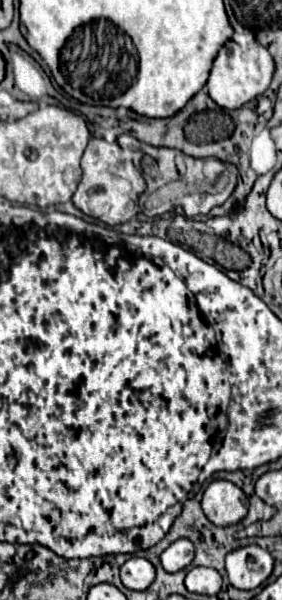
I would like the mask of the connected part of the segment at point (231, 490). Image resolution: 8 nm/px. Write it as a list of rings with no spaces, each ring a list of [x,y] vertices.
[[[212,481],[202,497],[202,509],[210,523],[230,527],[240,523],[248,513],[246,495],[230,481]]]

